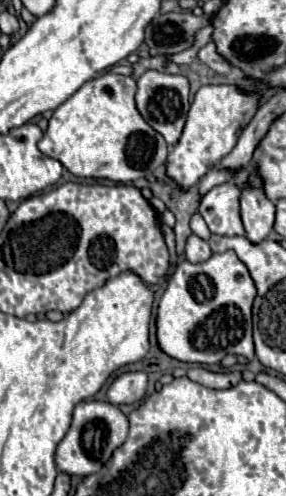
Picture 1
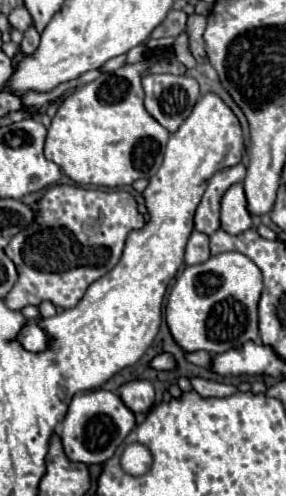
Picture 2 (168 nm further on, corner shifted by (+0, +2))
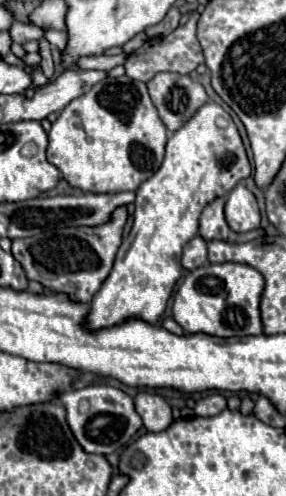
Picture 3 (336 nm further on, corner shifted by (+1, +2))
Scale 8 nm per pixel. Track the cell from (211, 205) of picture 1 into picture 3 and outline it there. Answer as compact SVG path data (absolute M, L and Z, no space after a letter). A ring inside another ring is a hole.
M236 185L228 193L224 203L224 215L230 229L236 233L244 233L260 227L260 211L256 197L244 185Z

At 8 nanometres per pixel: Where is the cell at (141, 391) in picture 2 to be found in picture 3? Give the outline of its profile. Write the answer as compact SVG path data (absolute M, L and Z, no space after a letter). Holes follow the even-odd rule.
M138 393L134 397L134 403L136 403L136 411L142 417L144 427L148 431L160 433L160 431L164 431L164 427L168 427L168 423L172 423L172 409L160 395Z

